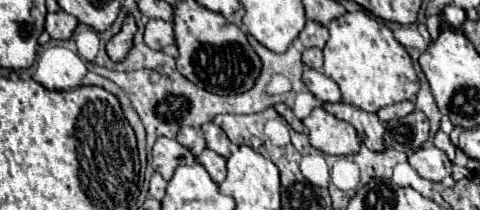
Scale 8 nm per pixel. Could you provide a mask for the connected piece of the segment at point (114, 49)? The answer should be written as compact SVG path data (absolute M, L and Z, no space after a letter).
M127 16L127 20L123 20L119 32L107 42L107 54L113 62L123 62L131 48L133 48L133 38L137 34L137 24L135 24L135 18L133 16Z

